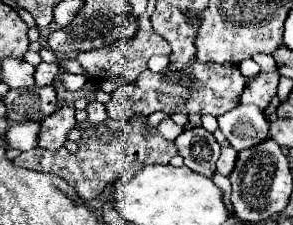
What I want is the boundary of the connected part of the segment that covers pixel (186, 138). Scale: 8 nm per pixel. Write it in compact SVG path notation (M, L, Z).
M203 127L185 129L175 139L175 145L191 171L201 173L205 177L211 177L215 173L215 161L219 159L221 147L215 141L213 133L205 131Z

